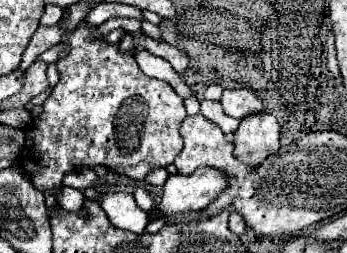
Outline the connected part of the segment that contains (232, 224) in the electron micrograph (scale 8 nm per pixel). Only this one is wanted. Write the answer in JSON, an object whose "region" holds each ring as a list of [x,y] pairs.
{"region":[[[236,212],[231,213],[228,223],[230,231],[237,236],[241,236],[247,229],[244,222],[245,221],[240,214],[237,214]]]}

